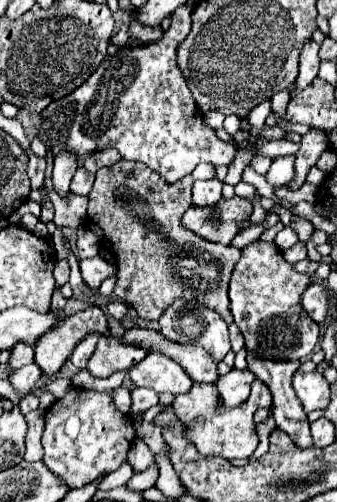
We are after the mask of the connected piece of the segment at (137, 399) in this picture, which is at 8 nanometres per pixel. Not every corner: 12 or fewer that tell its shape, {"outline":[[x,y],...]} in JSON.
{"outline":[[152,388],[132,390],[130,416],[158,404],[158,394]]}

